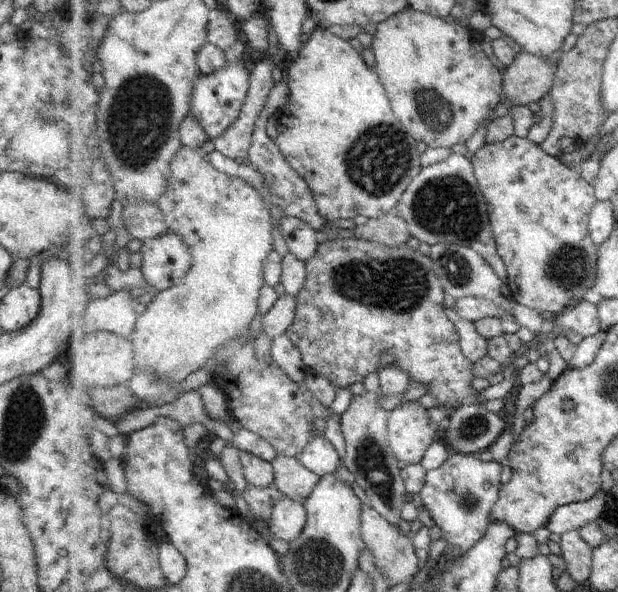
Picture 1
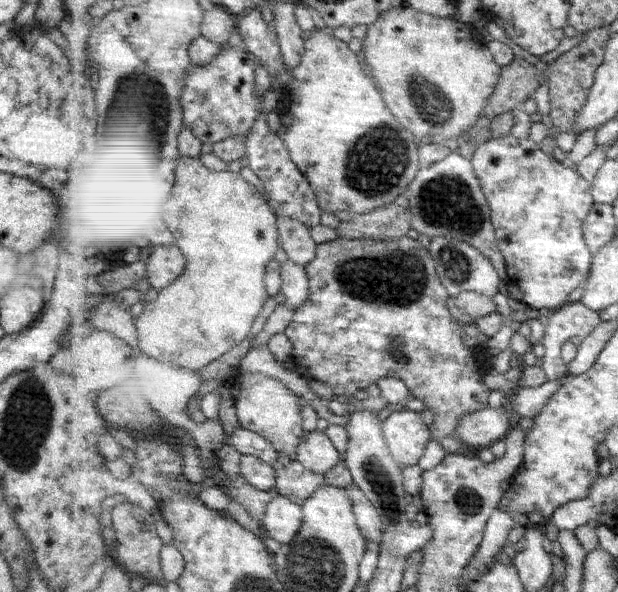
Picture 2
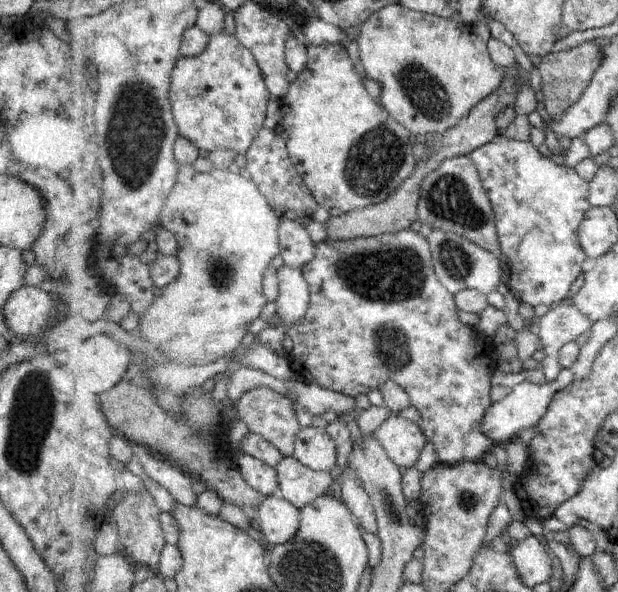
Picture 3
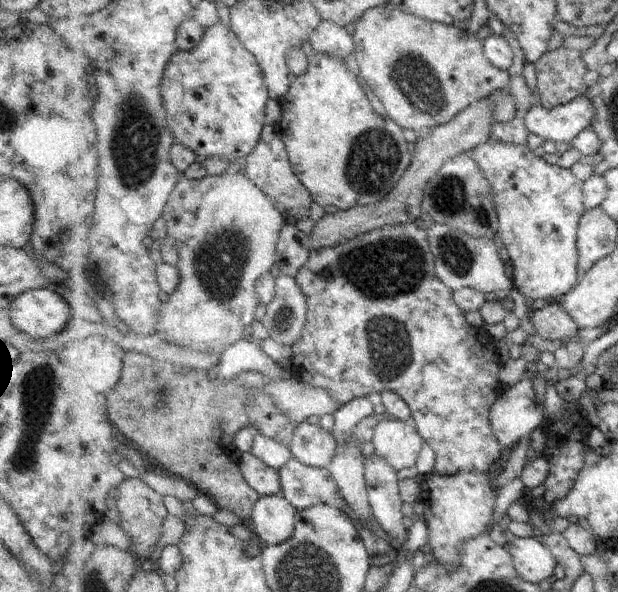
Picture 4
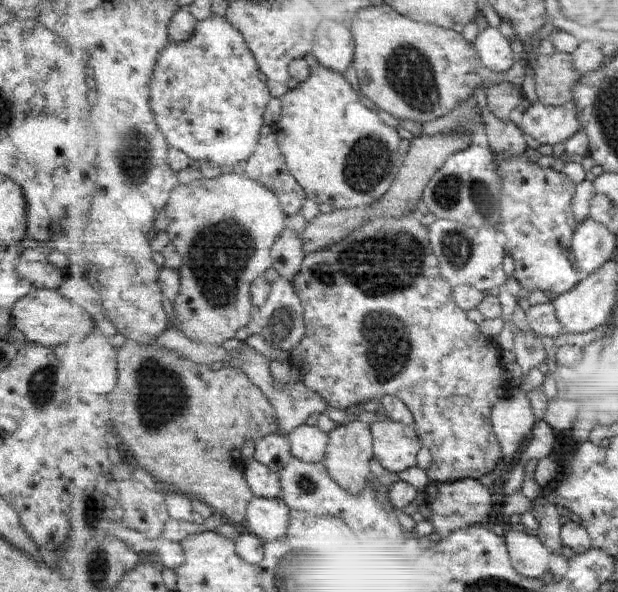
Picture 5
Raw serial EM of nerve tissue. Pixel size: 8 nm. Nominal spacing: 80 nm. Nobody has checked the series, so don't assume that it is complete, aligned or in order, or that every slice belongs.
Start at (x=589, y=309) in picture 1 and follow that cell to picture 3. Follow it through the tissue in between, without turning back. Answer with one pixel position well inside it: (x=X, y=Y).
(x=561, y=325)

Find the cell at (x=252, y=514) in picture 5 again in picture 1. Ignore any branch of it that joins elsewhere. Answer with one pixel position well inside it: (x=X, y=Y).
(x=288, y=520)

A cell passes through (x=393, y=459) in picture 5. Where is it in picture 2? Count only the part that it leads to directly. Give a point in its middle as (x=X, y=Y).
(x=408, y=436)

